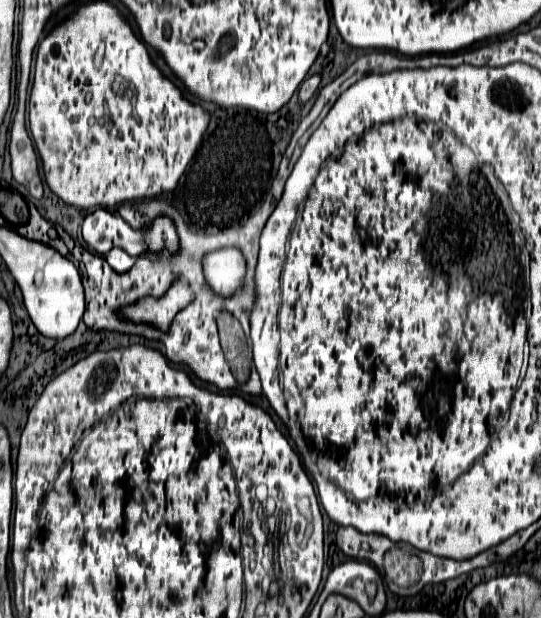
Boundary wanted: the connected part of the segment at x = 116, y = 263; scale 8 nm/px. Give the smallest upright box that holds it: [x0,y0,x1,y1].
[105,248,135,272]

